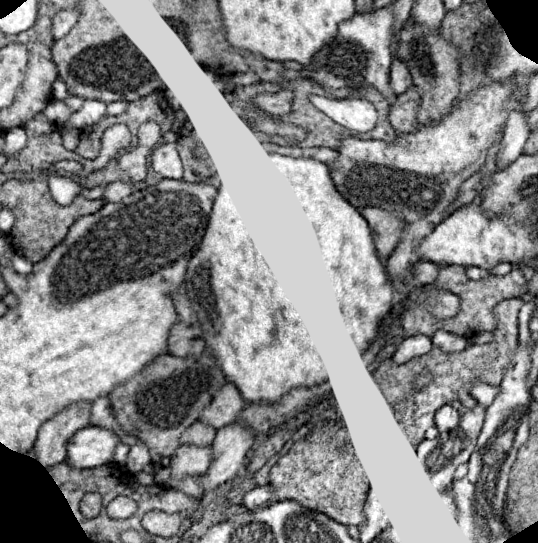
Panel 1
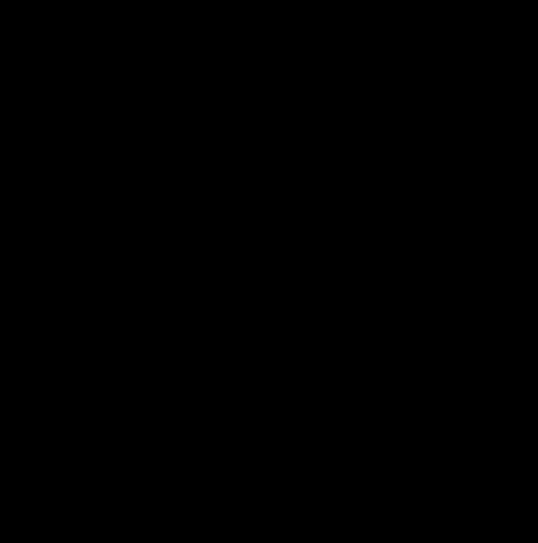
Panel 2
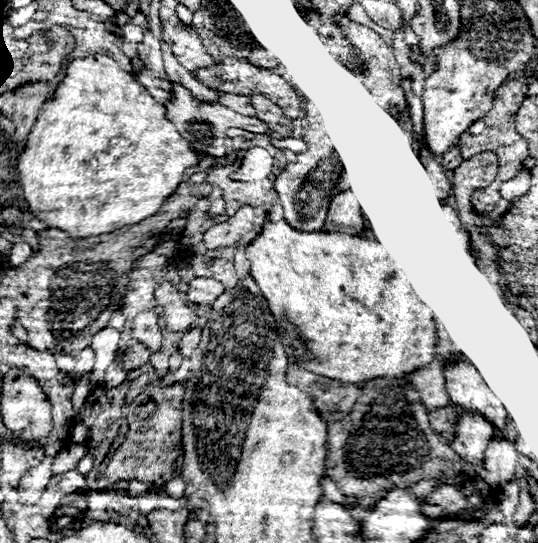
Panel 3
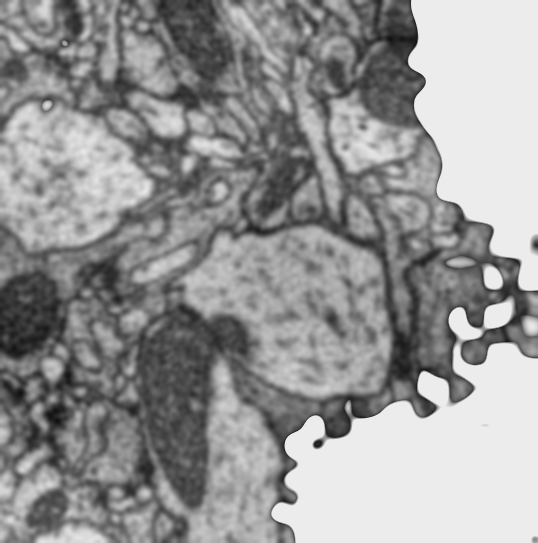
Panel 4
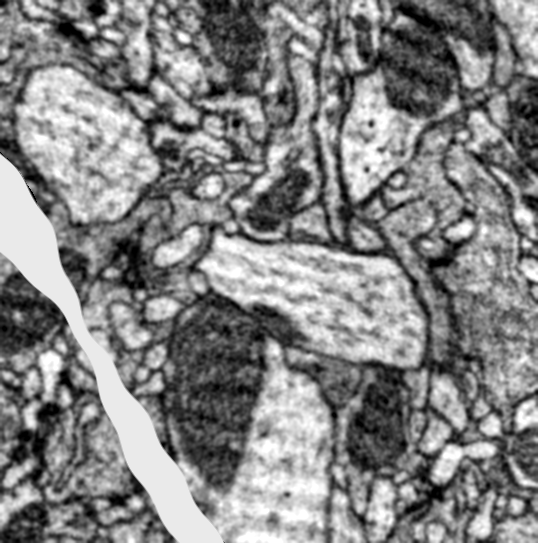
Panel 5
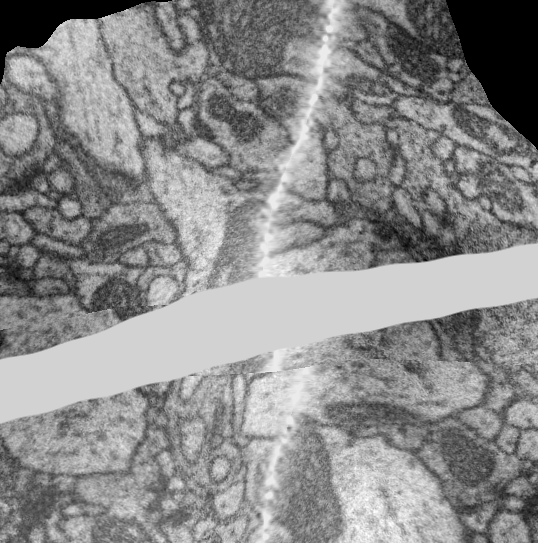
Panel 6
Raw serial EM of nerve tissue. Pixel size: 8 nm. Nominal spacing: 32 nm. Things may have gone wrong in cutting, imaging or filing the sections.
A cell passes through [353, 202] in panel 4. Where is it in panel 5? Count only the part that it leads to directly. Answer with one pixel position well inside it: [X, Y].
[367, 240]

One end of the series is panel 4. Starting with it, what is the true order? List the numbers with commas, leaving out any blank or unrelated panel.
4, 5, 3, 1, 6

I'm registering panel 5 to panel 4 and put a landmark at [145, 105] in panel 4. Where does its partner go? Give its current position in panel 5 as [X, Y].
[172, 104]

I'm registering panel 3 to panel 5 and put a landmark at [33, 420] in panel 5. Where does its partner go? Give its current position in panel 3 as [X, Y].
[82, 404]

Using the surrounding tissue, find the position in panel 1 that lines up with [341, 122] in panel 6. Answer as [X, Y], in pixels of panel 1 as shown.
[496, 285]

